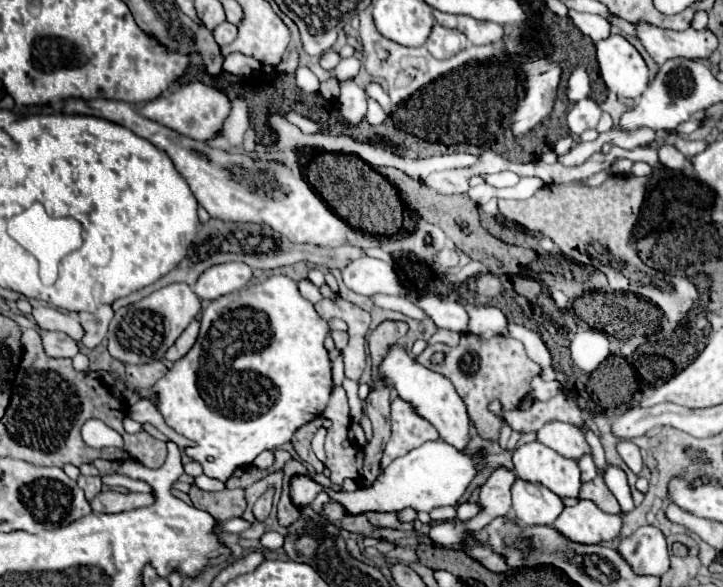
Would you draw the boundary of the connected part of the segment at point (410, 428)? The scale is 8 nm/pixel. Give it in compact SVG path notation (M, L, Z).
M401 397L391 401L391 427L393 435L383 451L381 469L385 469L393 459L403 457L403 453L417 449L427 441L441 439L439 433L435 433L435 427L427 419L419 417L415 409L411 409L411 405L407 405L407 401Z

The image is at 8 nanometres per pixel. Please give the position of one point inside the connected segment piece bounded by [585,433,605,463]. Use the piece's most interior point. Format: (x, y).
(596, 448)

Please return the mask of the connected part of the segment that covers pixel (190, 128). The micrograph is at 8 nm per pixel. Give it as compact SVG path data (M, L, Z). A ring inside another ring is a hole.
M189 83L189 85L179 87L169 97L159 97L157 101L147 103L141 109L141 115L151 121L157 121L169 129L175 129L179 135L185 135L185 137L191 137L197 141L207 141L219 131L219 127L225 121L225 117L229 115L229 111L231 111L231 103L229 103L227 95L223 95L219 89L213 89L203 83Z

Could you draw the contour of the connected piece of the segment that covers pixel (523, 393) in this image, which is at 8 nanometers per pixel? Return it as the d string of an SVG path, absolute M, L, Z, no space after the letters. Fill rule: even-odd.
M461 335L459 345L455 347L447 347L443 343L435 343L435 345L427 345L427 349L417 357L417 361L421 365L427 365L431 369L435 369L435 373L443 373L443 377L447 377L455 391L459 393L459 397L465 401L469 415L477 427L479 437L487 439L487 441L499 441L501 437L501 429L505 419L497 417L493 411L489 411L489 403L493 403L495 399L501 401L503 411L511 411L517 409L521 405L521 401L529 395L531 387L531 379L535 375L539 375L539 365L535 365L525 349L523 343L511 337L495 336L489 341L479 341L477 337L471 335ZM433 351L445 351L447 357L443 361L443 365L431 365L429 363L429 355Z

